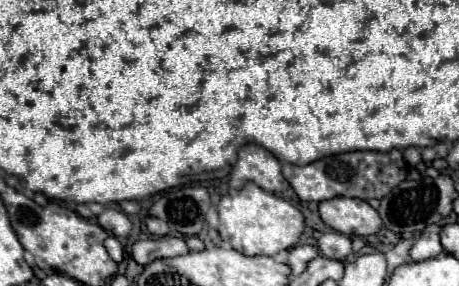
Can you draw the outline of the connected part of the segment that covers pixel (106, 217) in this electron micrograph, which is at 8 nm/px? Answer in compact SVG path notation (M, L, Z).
M105 208L99 216L97 216L97 222L113 236L117 238L125 238L129 232L131 232L131 222L129 218L121 212L121 210L115 210L115 208Z

